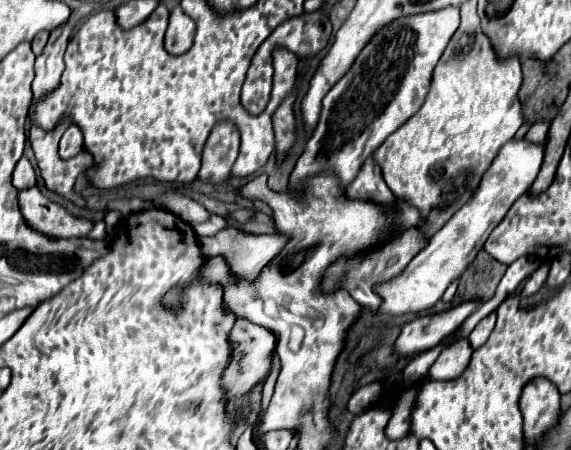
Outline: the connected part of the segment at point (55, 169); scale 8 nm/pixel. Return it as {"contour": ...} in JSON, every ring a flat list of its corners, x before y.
{"contour":[[31,122,29,140,31,140,31,148,35,152,37,166,41,170,41,176,45,180,47,190,57,192,65,200,71,200,75,206,83,208,85,200,73,190,73,184,79,174,85,174,85,168,93,162,93,156,83,150,79,154,79,158,61,160,57,154,57,138,47,138,47,136,61,138,61,134,67,128,69,128,69,124,65,122,61,128,55,128,53,132,43,132,43,128,39,128,39,124]]}

